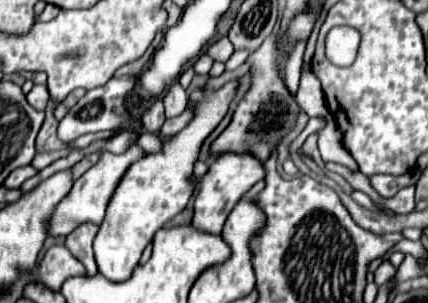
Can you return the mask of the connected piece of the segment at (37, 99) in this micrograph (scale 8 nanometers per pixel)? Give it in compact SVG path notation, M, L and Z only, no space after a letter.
M35 85L35 87L27 93L27 101L29 101L31 107L43 111L45 105L47 105L47 101L49 101L49 91L47 91L47 87L45 87L45 85Z

